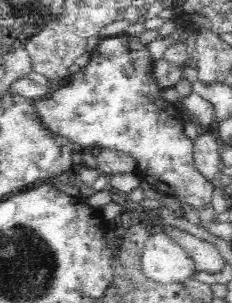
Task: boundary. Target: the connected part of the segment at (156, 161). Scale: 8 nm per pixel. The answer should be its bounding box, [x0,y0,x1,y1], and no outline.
[36,34,214,213]

